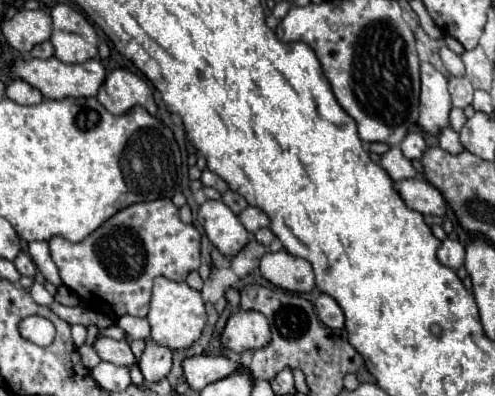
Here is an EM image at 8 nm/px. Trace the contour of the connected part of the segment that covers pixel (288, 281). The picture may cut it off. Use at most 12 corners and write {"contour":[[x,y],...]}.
{"contour":[[265,253],[261,275],[285,291],[309,293],[309,261]]}

